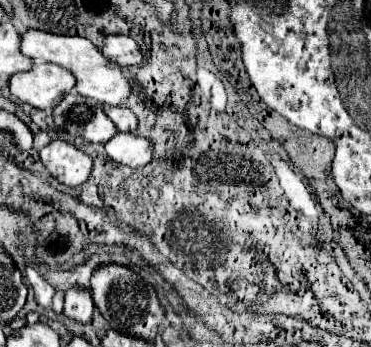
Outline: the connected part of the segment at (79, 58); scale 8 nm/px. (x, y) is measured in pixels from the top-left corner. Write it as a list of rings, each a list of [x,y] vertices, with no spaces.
[[[27,29],[25,33],[21,33],[21,51],[33,61],[55,63],[71,71],[77,79],[75,91],[83,97],[97,99],[101,105],[121,105],[129,97],[131,87],[127,79],[121,75],[121,69],[115,63],[107,61],[101,55],[101,51],[85,37],[77,37],[77,35],[71,37],[71,35],[57,35],[57,33],[47,33],[39,29]]]

